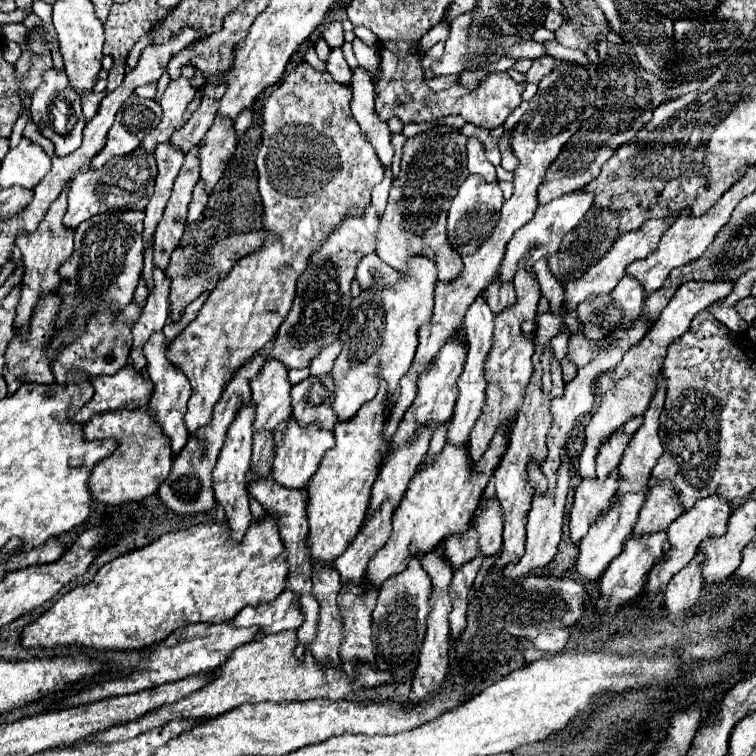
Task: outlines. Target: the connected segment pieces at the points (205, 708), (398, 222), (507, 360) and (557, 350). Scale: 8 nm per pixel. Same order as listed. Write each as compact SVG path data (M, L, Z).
M294 630L288 632L280 632L280 634L270 634L264 636L262 640L252 640L248 644L242 644L240 648L236 648L228 660L218 666L210 678L210 682L206 682L204 688L200 688L198 692L192 692L190 696L174 702L174 704L164 704L162 708L156 708L154 712L148 712L146 716L126 722L126 724L118 724L112 726L108 730L102 730L98 734L92 734L84 740L84 744L110 744L110 742L118 742L118 740L128 740L134 738L146 730L152 728L162 728L172 720L200 720L200 718L214 718L220 716L236 706L242 706L246 702L294 702L294 700L314 700L314 698L328 698L328 700L340 700L346 694L350 694L352 690L358 688L374 688L378 684L386 684L392 682L390 674L386 672L376 672L374 668L358 668L358 680L350 680L346 676L346 672L342 672L342 668L328 668L324 672L324 668L314 660L314 656L310 654L310 650L306 650L306 656L302 660L294 660Z
M450 116L440 124L444 126L428 128L426 132L410 138L404 146L402 170L396 186L414 188L414 192L390 190L390 202L386 204L384 216L380 220L380 230L376 234L376 254L402 274L410 270L408 260L412 256L424 256L436 264L438 282L452 282L458 278L464 264L458 252L450 250L450 244L446 240L446 212L456 188L468 178L466 136L460 130L454 130L462 128L466 122L458 116Z
M518 268L518 276L514 276L514 290L516 290L516 302L500 312L494 320L494 344L490 348L490 356L486 356L486 404L482 408L482 416L478 418L478 424L470 432L470 452L484 452L488 448L492 436L498 428L510 428L516 420L518 408L524 398L526 384L530 382L530 376L534 372L532 366L532 352L534 344L522 336L520 324L524 320L532 320L536 312L536 304L540 298L538 282L532 278L532 272L526 268Z
M567 326L563 328L560 334L551 340L551 346L554 351L555 359L560 363L565 357L568 349L569 329Z

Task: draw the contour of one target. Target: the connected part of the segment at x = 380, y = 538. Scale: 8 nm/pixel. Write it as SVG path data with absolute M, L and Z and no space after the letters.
M382 504L378 512L360 528L348 550L334 560L334 570L340 574L342 584L358 584L366 568L366 560L386 542L390 536L390 520L394 506Z

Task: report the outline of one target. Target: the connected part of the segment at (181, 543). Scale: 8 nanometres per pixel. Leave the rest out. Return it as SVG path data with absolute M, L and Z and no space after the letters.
M270 516L262 524L250 524L242 544L226 540L226 524L200 524L190 530L168 532L158 540L118 556L104 564L92 582L68 590L38 620L24 626L20 642L24 648L80 646L98 652L106 650L140 650L164 640L172 630L196 622L222 624L232 620L244 606L258 606L274 600L286 588L286 554L278 540L278 528Z

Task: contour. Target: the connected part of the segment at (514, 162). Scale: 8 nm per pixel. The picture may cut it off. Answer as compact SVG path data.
M506 142L502 144L502 162L500 162L500 166L506 168L506 170L514 170L518 166L518 158L510 152L510 146Z

